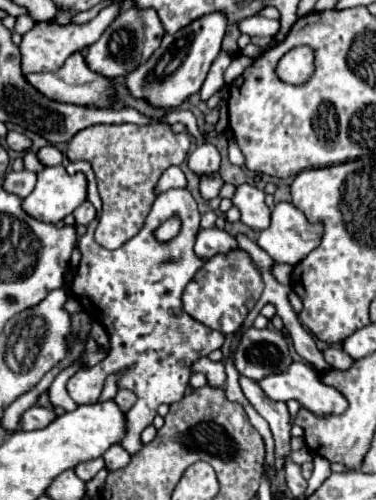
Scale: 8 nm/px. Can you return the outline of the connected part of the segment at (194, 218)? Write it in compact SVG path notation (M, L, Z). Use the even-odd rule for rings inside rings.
M169 189L153 201L141 231L119 249L111 251L95 243L93 233L98 225L97 219L87 225L87 233L79 239L81 261L71 291L79 299L83 311L93 321L103 325L111 337L111 351L95 367L79 369L67 381L67 391L79 405L97 403L105 377L109 373L121 373L118 387L129 389L137 396L136 403L126 413L129 425L127 435L121 441L129 455L135 455L143 447L141 433L151 425L157 415L157 407L161 403L177 403L185 397L185 387L191 377L191 363L219 349L225 339L223 333L205 327L183 309L183 289L203 267L203 261L193 253L195 233L201 229L199 219L201 215L191 193L187 189ZM175 213L181 215L183 221L181 233L163 245L153 237L153 231Z

